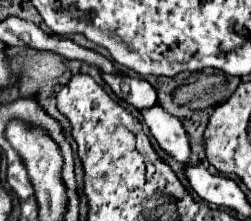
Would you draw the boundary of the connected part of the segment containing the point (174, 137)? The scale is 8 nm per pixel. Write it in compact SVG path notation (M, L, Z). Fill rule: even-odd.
M160 105L144 109L142 117L148 123L154 139L166 153L170 153L180 163L190 161L190 137L178 117L166 113Z

